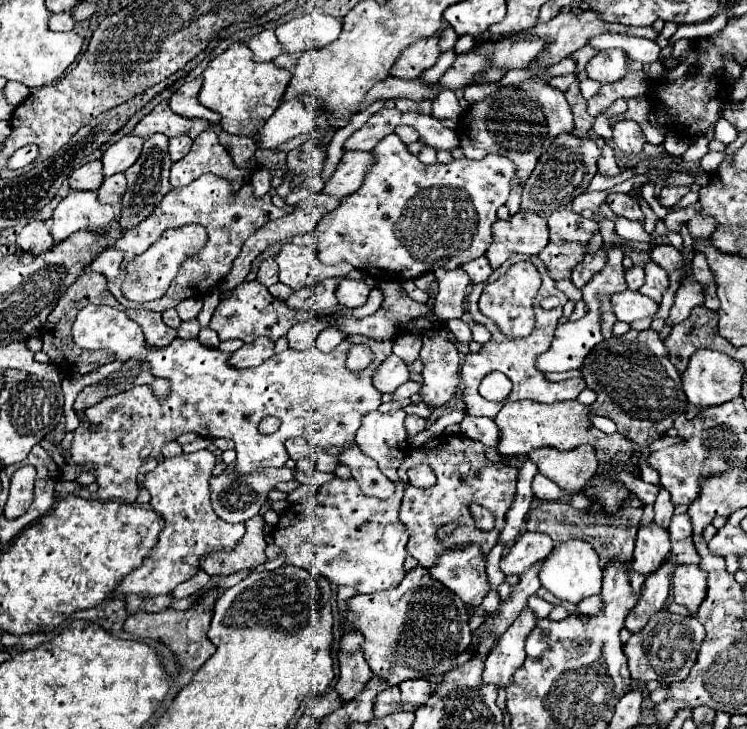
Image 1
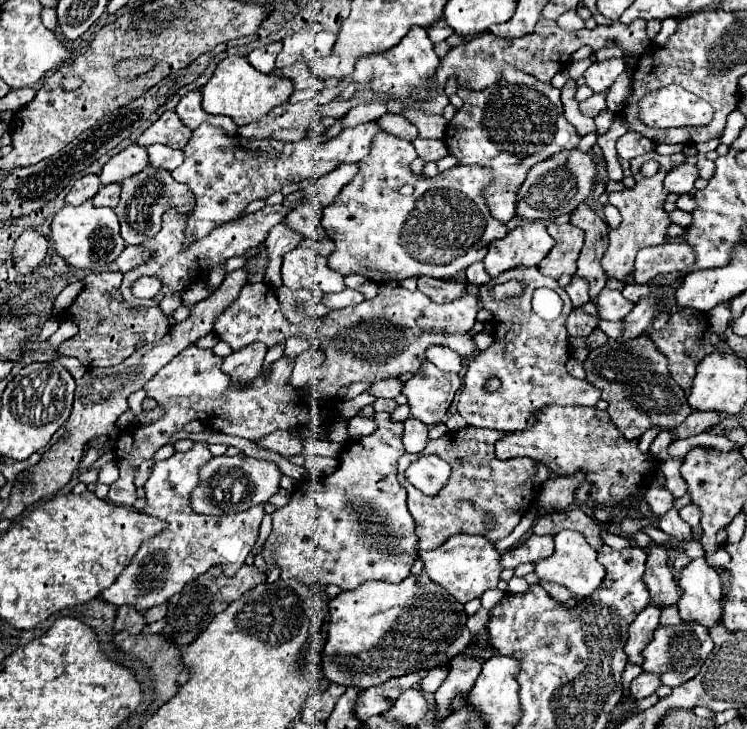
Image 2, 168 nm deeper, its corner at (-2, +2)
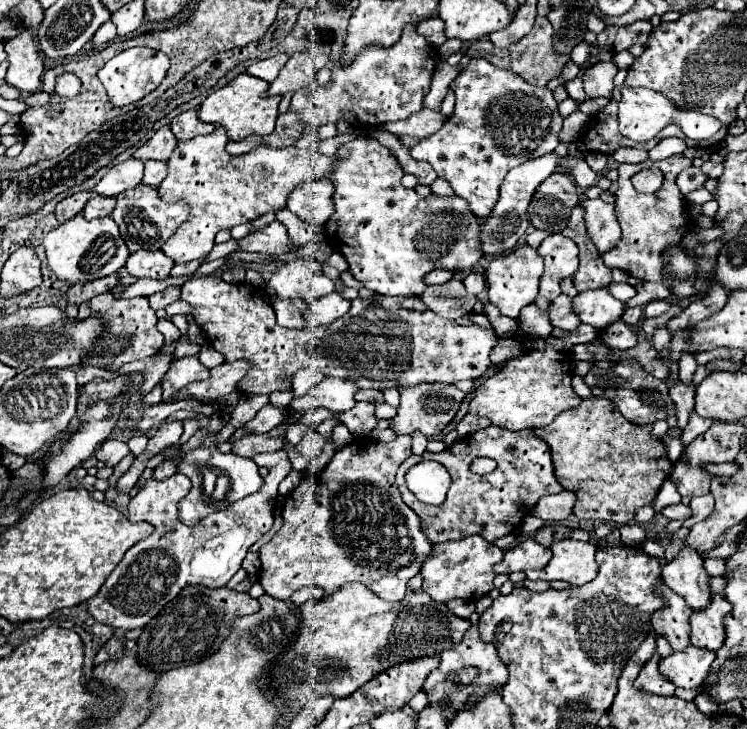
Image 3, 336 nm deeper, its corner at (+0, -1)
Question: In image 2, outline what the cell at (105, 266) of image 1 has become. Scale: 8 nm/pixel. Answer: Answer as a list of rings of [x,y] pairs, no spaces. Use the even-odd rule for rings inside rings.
[[[135,245],[135,247],[125,247],[125,251],[119,255],[119,259],[115,261],[121,273],[127,273],[139,265],[143,265],[147,261],[147,255],[151,255],[151,251],[147,251],[147,247],[143,245]]]

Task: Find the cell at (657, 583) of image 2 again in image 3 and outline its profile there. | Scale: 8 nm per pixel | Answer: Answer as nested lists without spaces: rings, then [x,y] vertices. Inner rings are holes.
[[[661,584],[655,592],[665,606],[655,610],[651,616],[651,626],[657,634],[665,636],[673,650],[683,650],[689,646],[689,606],[685,604],[685,598],[675,594],[669,586]]]

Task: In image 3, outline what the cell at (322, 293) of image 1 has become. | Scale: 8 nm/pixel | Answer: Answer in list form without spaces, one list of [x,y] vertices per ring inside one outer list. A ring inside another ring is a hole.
[[[277,298],[273,302],[273,310],[277,314],[277,322],[283,328],[307,328],[309,324],[305,322],[305,310],[307,302],[301,298]]]

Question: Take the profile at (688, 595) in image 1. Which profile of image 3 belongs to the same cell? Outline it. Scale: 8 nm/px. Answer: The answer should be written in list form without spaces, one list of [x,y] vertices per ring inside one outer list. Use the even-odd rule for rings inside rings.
[[[711,594],[707,608],[695,610],[689,616],[689,640],[697,648],[705,650],[719,650],[721,642],[725,640],[723,616],[731,610],[729,602],[721,594]]]

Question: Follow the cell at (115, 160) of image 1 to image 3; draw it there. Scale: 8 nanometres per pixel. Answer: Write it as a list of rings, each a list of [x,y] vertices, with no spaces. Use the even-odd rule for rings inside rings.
[[[137,158],[119,162],[101,178],[101,182],[93,188],[93,192],[99,196],[117,196],[119,192],[135,188],[137,184],[141,184],[143,168],[145,164]]]

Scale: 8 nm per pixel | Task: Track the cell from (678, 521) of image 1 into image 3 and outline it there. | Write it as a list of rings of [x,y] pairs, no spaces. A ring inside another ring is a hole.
[[[707,494],[707,496],[701,496],[701,498],[693,498],[691,504],[689,504],[689,508],[691,508],[693,514],[683,522],[683,526],[685,526],[685,528],[691,528],[691,526],[697,524],[699,520],[707,518],[707,516],[713,512],[713,504],[715,504],[713,494]]]

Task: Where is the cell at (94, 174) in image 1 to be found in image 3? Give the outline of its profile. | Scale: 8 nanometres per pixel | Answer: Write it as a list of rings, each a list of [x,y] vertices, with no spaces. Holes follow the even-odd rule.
[[[83,190],[83,192],[77,192],[77,194],[73,194],[73,196],[63,198],[63,200],[57,204],[57,208],[55,208],[57,220],[59,220],[59,222],[67,222],[67,220],[73,218],[75,214],[79,214],[79,212],[85,208],[85,204],[87,204],[89,198],[91,198],[91,192],[89,192],[89,190]]]

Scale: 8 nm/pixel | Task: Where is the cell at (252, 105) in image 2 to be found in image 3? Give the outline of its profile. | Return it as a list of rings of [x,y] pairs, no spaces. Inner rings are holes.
[[[239,74],[229,84],[207,96],[199,108],[199,118],[203,122],[219,124],[227,130],[231,140],[243,140],[251,132],[265,136],[273,132],[275,118],[277,118],[277,106],[281,102],[281,96],[261,96],[267,92],[267,82],[261,82],[249,74]]]

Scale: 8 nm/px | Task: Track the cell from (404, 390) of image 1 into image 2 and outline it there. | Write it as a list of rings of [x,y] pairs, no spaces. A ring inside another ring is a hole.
[[[383,379],[383,381],[377,381],[373,383],[367,393],[373,395],[373,397],[383,397],[383,399],[395,399],[403,389],[403,383],[397,381],[397,379]]]

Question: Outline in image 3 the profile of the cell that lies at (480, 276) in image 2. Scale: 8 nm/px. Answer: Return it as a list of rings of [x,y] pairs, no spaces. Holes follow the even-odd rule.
[[[479,272],[467,274],[467,276],[463,278],[463,284],[465,284],[467,292],[471,292],[471,294],[475,294],[475,296],[485,290],[485,278],[483,278],[483,274],[479,274]]]

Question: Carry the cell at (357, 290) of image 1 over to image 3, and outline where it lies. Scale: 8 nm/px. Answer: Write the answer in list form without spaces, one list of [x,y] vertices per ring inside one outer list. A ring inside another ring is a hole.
[[[331,292],[307,308],[305,320],[311,328],[327,326],[335,318],[341,318],[349,308],[351,308],[351,302],[347,298],[339,296],[337,292]]]

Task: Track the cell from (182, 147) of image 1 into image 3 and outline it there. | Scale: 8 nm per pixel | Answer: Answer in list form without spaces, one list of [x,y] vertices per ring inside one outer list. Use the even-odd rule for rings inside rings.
[[[147,160],[143,182],[149,186],[159,186],[163,182],[165,174],[167,174],[167,162],[165,160]]]

